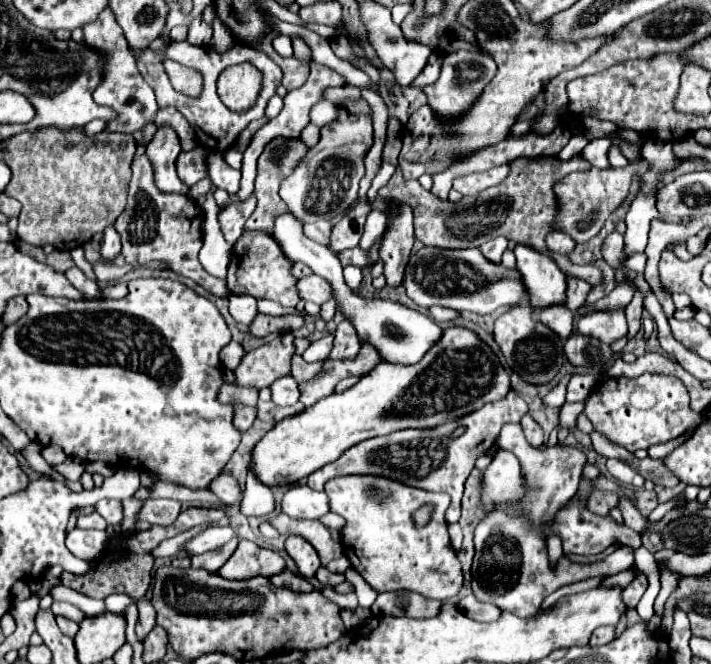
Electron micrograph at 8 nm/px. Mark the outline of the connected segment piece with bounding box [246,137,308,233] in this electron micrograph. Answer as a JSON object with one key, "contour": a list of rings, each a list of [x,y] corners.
{"contour":[[[278,137],[274,141],[270,141],[260,159],[258,159],[258,175],[256,175],[256,197],[258,197],[258,205],[256,211],[250,215],[250,219],[246,221],[248,229],[264,229],[272,233],[272,221],[274,221],[274,211],[282,209],[282,201],[278,197],[278,189],[280,183],[298,167],[298,163],[306,157],[308,147],[302,143],[302,139],[284,139]]]}

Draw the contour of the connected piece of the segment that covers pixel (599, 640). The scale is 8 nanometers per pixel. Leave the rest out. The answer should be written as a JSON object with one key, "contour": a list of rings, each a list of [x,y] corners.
{"contour":[[[598,627],[590,639],[590,645],[596,647],[596,645],[606,645],[610,643],[612,639],[616,637],[616,629],[614,627]]]}

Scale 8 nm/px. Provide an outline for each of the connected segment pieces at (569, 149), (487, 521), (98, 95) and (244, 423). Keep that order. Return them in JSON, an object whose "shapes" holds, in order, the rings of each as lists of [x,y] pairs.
{"shapes":[[[[572,135],[568,145],[558,153],[558,159],[560,161],[570,161],[572,157],[576,157],[586,147],[586,143],[588,143],[588,139],[584,135]]],[[[504,513],[486,515],[474,533],[474,563],[472,563],[472,591],[478,601],[494,603],[502,611],[510,611],[522,617],[534,617],[540,611],[540,603],[558,587],[582,581],[594,575],[614,575],[634,565],[634,551],[620,547],[600,563],[578,565],[568,559],[560,559],[556,569],[550,569],[546,555],[546,541],[542,535],[534,535],[534,529],[526,529],[520,517],[508,517]]],[[[106,7],[96,21],[86,23],[84,29],[84,41],[90,43],[92,47],[98,47],[98,51],[106,53],[106,73],[104,73],[104,81],[98,85],[98,89],[94,91],[94,101],[100,105],[108,105],[114,107],[114,111],[118,111],[118,119],[108,121],[108,131],[122,131],[122,133],[134,133],[136,129],[142,129],[146,123],[150,123],[158,111],[156,99],[154,99],[154,91],[150,91],[148,83],[142,79],[142,75],[138,75],[134,57],[130,55],[130,47],[126,43],[126,37],[122,35],[122,27],[118,27],[114,13],[110,11],[110,7]]],[[[232,403],[232,409],[234,409],[234,417],[232,417],[234,427],[236,427],[240,433],[244,433],[246,429],[250,429],[252,423],[254,423],[254,419],[256,419],[256,407]]]]}

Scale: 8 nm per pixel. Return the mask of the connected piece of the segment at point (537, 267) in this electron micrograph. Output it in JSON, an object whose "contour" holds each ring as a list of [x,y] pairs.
{"contour":[[[516,243],[514,253],[518,259],[516,267],[530,291],[530,305],[538,309],[550,303],[564,303],[566,277],[556,261],[524,243]]]}

